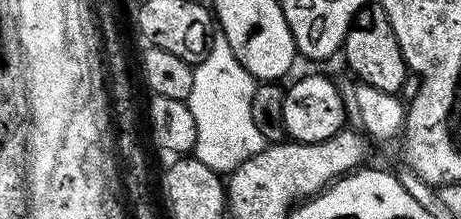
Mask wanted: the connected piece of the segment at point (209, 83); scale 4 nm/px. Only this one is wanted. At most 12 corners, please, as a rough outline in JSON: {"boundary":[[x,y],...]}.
{"boundary":[[215,30],[186,102],[194,159],[228,175],[268,142],[257,81]]}

